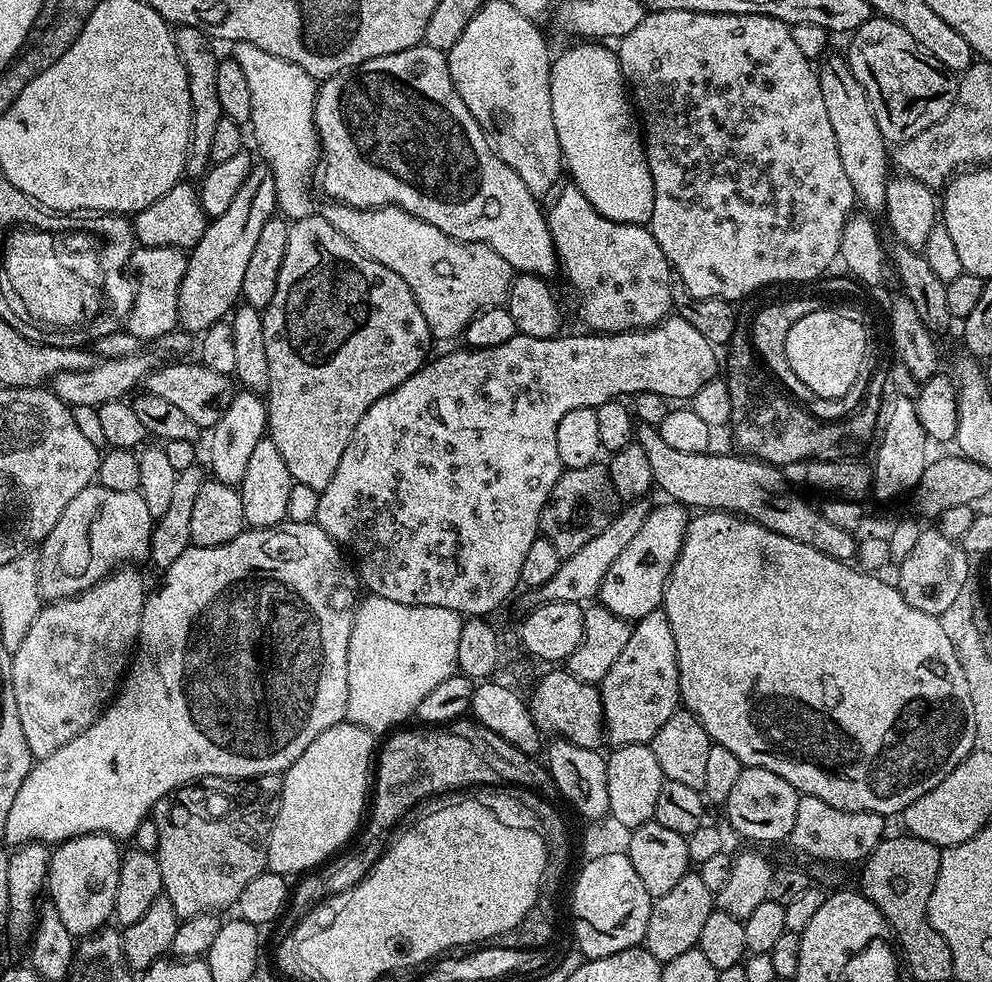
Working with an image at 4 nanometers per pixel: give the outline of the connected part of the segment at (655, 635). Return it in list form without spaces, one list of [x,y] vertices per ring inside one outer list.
[[[663,610],[646,614],[641,620],[632,624],[632,633],[627,640],[622,654],[614,661],[614,666],[602,678],[598,685],[604,711],[604,734],[609,745],[621,748],[635,744],[651,745],[654,734],[662,730],[675,712],[681,707],[680,683],[678,682],[678,658],[674,646],[674,630],[670,630],[670,622]]]

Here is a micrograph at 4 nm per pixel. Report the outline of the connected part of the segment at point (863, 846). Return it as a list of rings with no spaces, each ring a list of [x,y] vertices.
[[[801,795],[798,802],[798,814],[794,817],[794,830],[790,837],[793,844],[804,856],[813,856],[816,860],[829,860],[832,864],[856,864],[867,860],[868,856],[885,839],[885,817],[876,812],[851,812],[838,806],[830,806],[830,802],[822,802],[822,798]]]

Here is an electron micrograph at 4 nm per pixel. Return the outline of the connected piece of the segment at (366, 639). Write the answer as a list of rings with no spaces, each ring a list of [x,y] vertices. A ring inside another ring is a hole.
[[[365,595],[357,603],[354,626],[350,630],[347,719],[373,734],[388,734],[403,725],[403,720],[415,713],[418,702],[422,702],[434,686],[457,675],[458,634],[462,634],[463,625],[464,620],[459,612],[446,610],[442,606],[399,604],[390,602],[390,598]]]

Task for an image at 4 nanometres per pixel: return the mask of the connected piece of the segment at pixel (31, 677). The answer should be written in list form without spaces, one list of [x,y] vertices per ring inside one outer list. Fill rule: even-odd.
[[[120,566],[92,588],[41,607],[30,630],[26,630],[26,638],[22,638],[22,646],[12,653],[14,702],[18,702],[18,718],[33,757],[54,754],[54,750],[85,732],[108,707],[132,663],[136,642],[140,639],[145,599],[146,587],[136,566]]]

